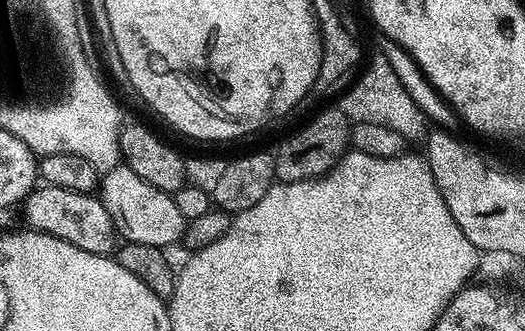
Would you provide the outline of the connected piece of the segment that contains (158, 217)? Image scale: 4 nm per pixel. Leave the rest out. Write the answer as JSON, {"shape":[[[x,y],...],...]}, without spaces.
{"shape":[[[118,165],[104,172],[99,183],[99,198],[107,213],[111,213],[111,221],[117,226],[118,236],[122,240],[139,245],[155,245],[162,249],[169,249],[172,243],[182,242],[187,220],[183,213],[179,213],[179,205],[175,205],[172,194],[155,189],[155,185],[147,185],[147,181],[143,181],[143,177],[139,177],[139,173],[135,173],[130,167]]]}

